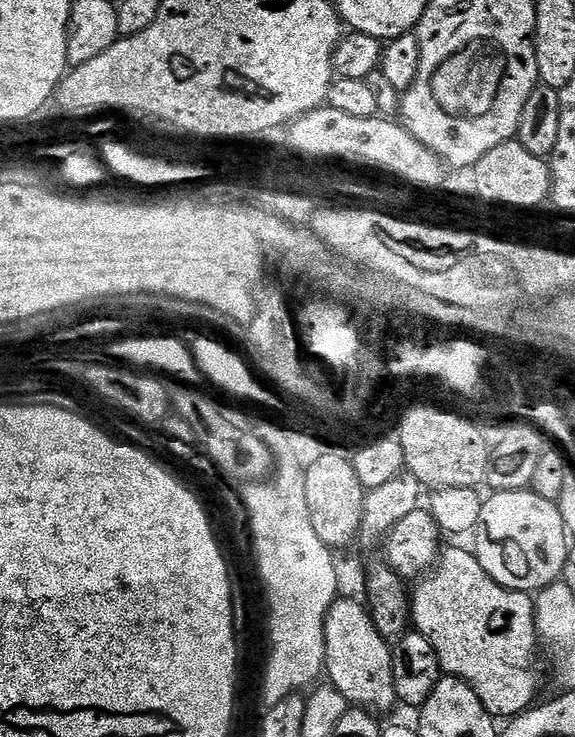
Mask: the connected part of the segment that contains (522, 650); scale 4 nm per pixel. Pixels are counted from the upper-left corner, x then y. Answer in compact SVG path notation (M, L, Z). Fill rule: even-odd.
M445 547L434 567L411 589L412 624L434 646L441 669L466 682L478 694L493 718L511 718L533 707L536 696L536 618L534 600L527 592L504 588L482 566L475 555Z

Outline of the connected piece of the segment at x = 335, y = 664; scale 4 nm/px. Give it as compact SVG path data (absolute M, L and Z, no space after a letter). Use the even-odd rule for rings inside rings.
M338 598L330 606L324 623L324 672L327 683L348 699L349 705L366 708L373 713L388 712L397 707L392 669L392 648L374 630L368 609L359 599Z

